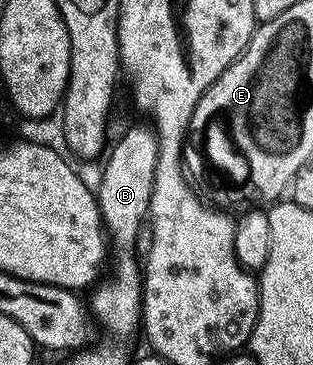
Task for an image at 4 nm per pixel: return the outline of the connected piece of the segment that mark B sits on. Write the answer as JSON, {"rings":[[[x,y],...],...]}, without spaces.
{"rings":[[[133,128],[110,149],[108,162],[103,172],[101,188],[97,190],[101,217],[111,239],[111,246],[121,255],[117,258],[117,278],[106,277],[92,291],[91,314],[101,321],[117,338],[129,338],[143,326],[143,270],[137,266],[133,253],[147,222],[150,200],[153,195],[155,172],[158,170],[159,136],[153,129]]]}

